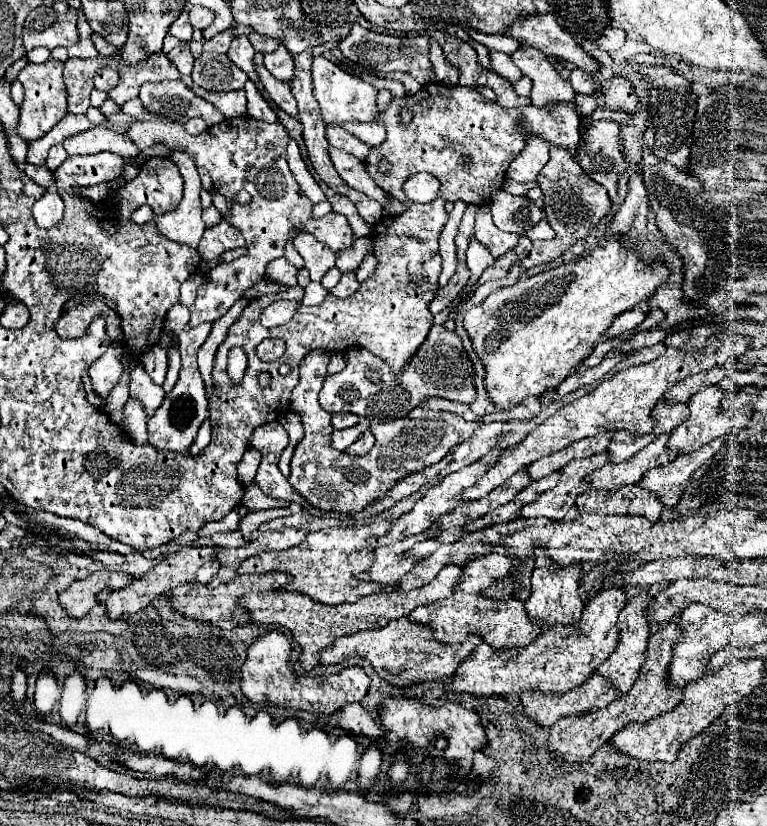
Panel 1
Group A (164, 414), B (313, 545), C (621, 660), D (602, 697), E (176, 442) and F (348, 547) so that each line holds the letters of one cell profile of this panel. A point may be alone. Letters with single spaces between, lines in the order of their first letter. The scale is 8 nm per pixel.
A E
B F
C
D

